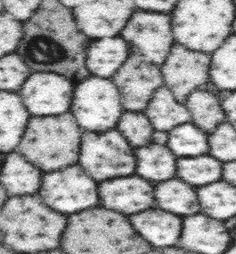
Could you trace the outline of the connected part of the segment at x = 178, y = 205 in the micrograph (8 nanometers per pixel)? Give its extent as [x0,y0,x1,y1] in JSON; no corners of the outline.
[155,178,201,216]

